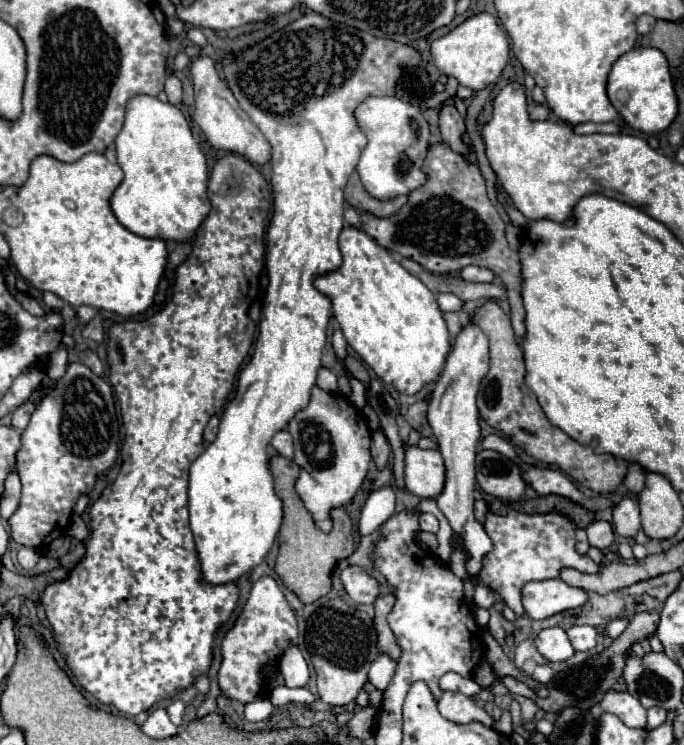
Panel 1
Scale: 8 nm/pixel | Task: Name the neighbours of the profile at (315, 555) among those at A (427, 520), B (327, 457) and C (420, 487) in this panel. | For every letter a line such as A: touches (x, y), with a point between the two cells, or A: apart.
A: apart
B: touches (307, 508)
C: apart

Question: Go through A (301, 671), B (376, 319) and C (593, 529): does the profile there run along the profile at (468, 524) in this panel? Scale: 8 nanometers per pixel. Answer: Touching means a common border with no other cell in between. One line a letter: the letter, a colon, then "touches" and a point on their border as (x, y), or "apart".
A: apart
B: touches (444, 364)
C: apart

